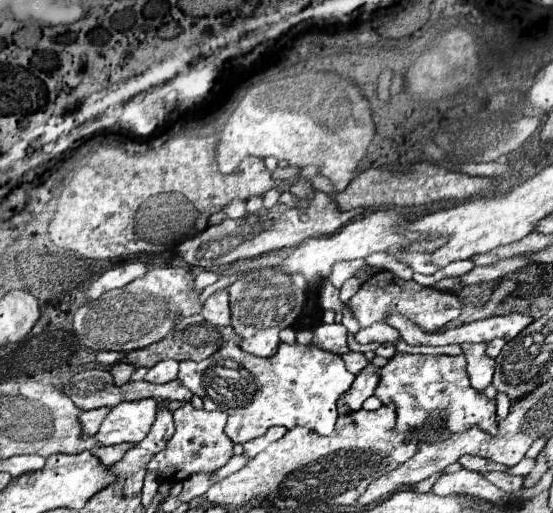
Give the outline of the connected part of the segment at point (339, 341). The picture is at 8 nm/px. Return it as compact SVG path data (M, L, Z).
M321 325L315 329L315 337L313 337L313 343L329 353L337 353L337 355L343 355L347 353L347 341L345 341L345 333L347 329L343 329L343 325Z

